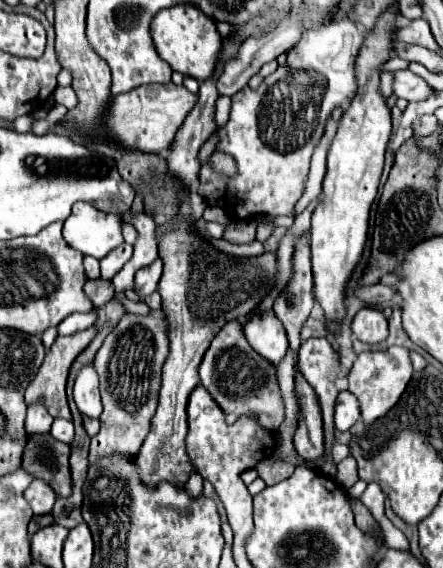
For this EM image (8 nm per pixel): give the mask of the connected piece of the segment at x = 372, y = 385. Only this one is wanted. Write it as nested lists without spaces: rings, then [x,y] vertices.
[[[389,347],[385,351],[365,351],[357,357],[347,379],[349,379],[349,391],[359,399],[361,417],[367,425],[383,417],[399,401],[407,383],[411,381],[411,375],[413,375],[411,357],[409,349],[405,347]]]

